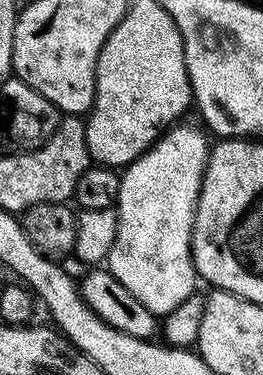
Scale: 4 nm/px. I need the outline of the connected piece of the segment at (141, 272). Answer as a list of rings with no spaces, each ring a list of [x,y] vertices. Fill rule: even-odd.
[[[174,125],[170,127],[148,151],[144,151],[137,160],[124,168],[123,174],[120,176],[120,187],[118,189],[118,197],[115,204],[118,221],[117,236],[115,237],[115,245],[111,249],[111,253],[107,260],[107,269],[114,277],[116,277],[119,281],[119,285],[124,285],[124,287],[126,287],[140,303],[147,305],[147,309],[151,309],[154,315],[158,317],[164,317],[171,309],[183,305],[183,301],[187,301],[187,297],[194,294],[195,291],[195,287],[193,287],[193,279],[195,280],[195,272],[193,270],[193,250],[191,249],[193,218],[197,212],[197,198],[201,192],[201,178],[205,176],[205,163],[209,160],[211,143],[210,140],[205,140],[206,132],[202,130],[200,126],[197,126],[198,128],[181,126],[182,125]]]

